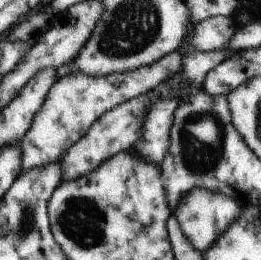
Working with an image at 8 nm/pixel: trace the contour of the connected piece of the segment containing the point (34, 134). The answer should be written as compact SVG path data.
M176 48L174 52L164 54L162 58L158 58L148 66L128 70L124 74L106 74L106 76L68 74L64 78L55 80L42 106L34 114L28 131L20 140L20 170L26 172L32 168L38 169L46 164L60 161L66 150L84 136L88 128L108 110L158 87L165 79L174 76L180 71L180 58L182 58L180 50L182 48Z

